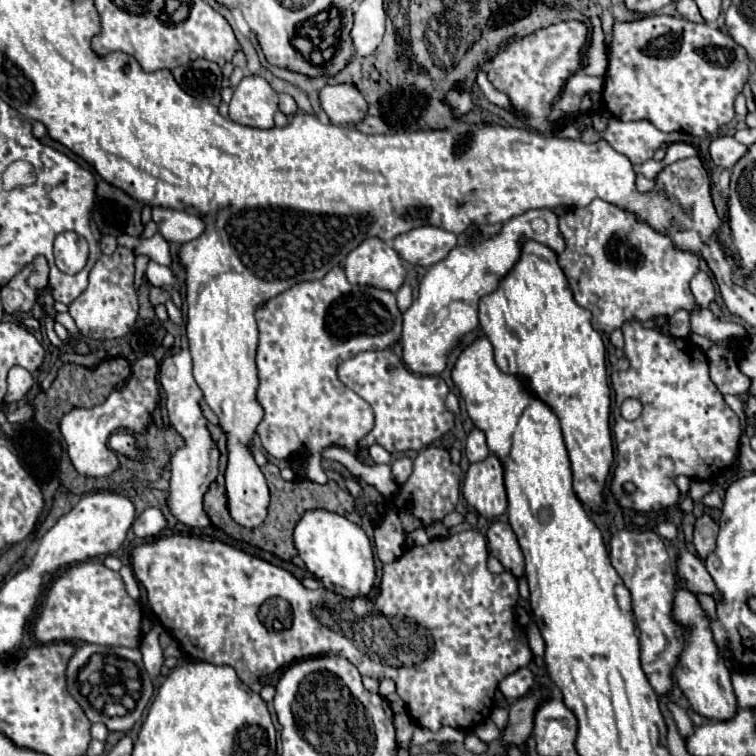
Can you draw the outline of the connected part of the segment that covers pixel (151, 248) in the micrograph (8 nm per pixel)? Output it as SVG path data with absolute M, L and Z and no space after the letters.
M121 234L121 236L119 236L119 244L125 246L125 248L131 248L137 256L139 256L139 254L145 254L145 256L149 256L151 260L155 258L155 262L165 264L165 266L171 268L169 244L167 244L167 240L165 240L161 234L153 234L153 236L147 238L147 240Z

